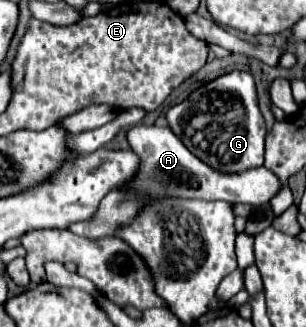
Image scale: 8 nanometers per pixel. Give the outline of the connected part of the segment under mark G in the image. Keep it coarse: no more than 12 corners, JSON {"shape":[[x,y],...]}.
{"shape":[[232,70],[166,112],[194,156],[264,162],[254,76]]}

